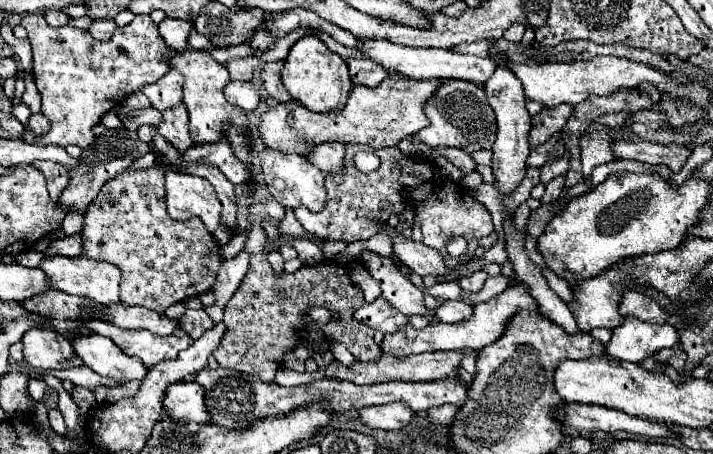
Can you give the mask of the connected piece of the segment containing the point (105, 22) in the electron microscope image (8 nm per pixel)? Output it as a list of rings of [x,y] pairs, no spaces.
[[[99,18],[99,20],[95,20],[91,26],[89,26],[89,34],[93,36],[93,38],[97,38],[97,40],[107,40],[109,36],[113,36],[113,32],[115,32],[115,22],[113,20],[109,20],[109,18]]]

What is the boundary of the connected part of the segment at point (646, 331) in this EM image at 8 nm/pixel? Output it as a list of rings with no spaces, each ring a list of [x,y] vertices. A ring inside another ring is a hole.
[[[629,316],[619,328],[613,330],[605,352],[615,360],[643,362],[647,356],[653,356],[663,348],[675,348],[677,344],[677,328],[669,324],[647,324]]]

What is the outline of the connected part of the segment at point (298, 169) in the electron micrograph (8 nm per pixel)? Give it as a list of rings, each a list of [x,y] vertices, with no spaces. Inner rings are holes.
[[[261,150],[261,172],[263,172],[263,180],[271,192],[271,196],[281,204],[281,206],[289,206],[289,208],[297,208],[297,206],[307,206],[309,210],[321,210],[325,206],[325,186],[323,186],[323,178],[325,174],[321,174],[321,170],[317,170],[317,166],[313,166],[305,156],[301,154],[285,154],[285,152],[277,152],[277,150]]]

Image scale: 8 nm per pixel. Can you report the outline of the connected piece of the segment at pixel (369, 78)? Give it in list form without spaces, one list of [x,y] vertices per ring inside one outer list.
[[[349,58],[347,60],[347,66],[349,66],[349,74],[351,74],[351,82],[357,86],[377,86],[381,84],[389,74],[385,68],[381,68],[379,64],[371,62],[371,60],[357,60],[357,58]]]

